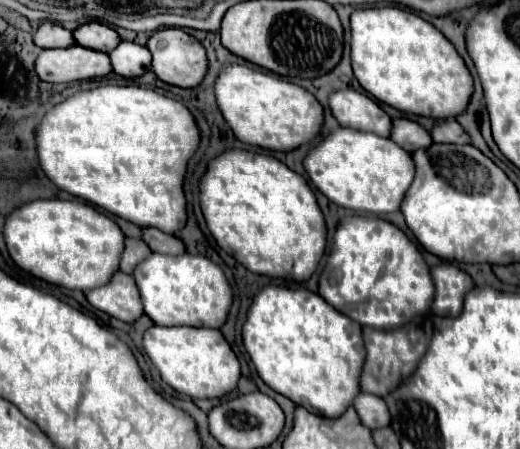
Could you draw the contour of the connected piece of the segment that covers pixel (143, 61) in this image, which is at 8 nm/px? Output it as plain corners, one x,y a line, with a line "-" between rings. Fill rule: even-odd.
122,41
112,53
110,53
112,67
122,77
142,77
146,71
150,71
152,55
146,47

